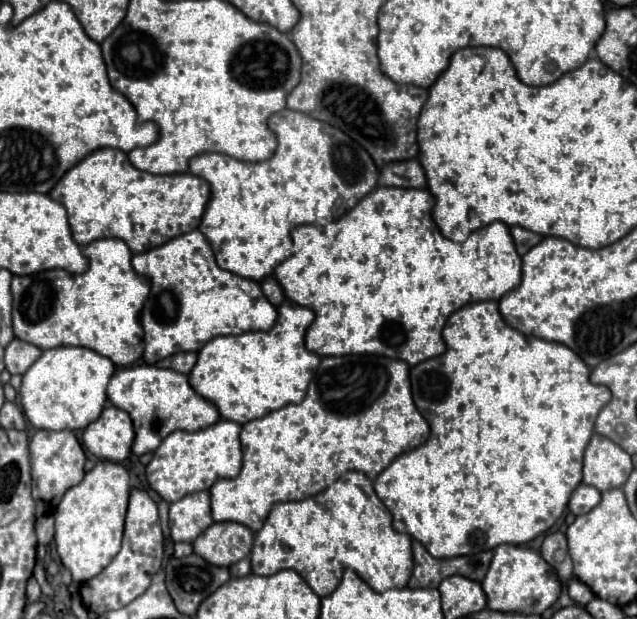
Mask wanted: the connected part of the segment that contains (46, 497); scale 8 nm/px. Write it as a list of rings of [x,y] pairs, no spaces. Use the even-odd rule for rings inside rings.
[[[37,430],[29,444],[31,468],[33,468],[33,500],[36,504],[36,517],[53,514],[55,506],[61,502],[63,494],[83,480],[85,452],[71,430]]]

